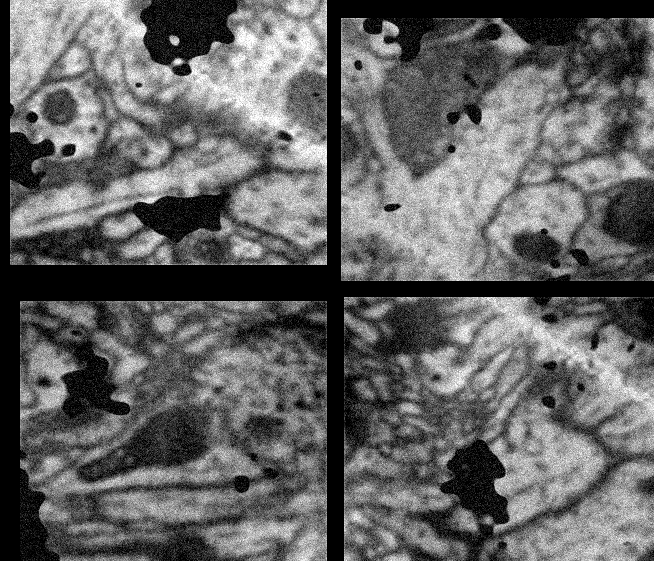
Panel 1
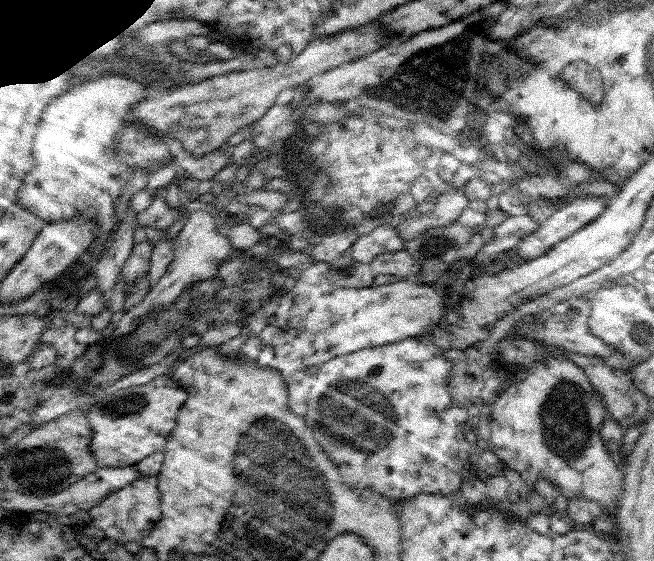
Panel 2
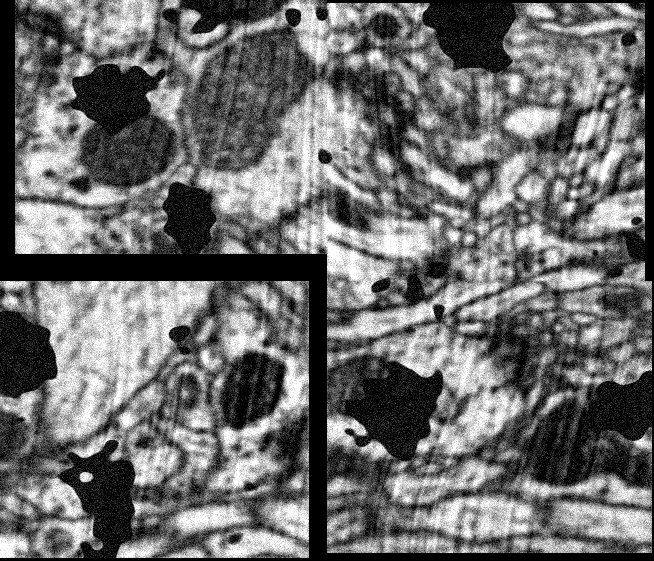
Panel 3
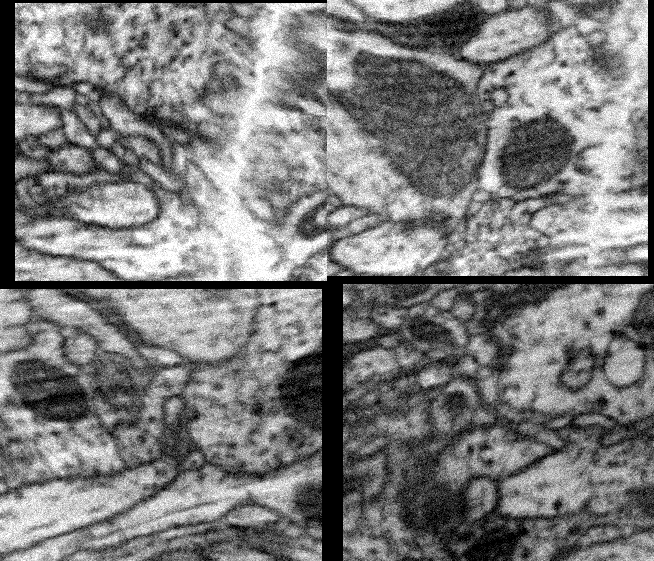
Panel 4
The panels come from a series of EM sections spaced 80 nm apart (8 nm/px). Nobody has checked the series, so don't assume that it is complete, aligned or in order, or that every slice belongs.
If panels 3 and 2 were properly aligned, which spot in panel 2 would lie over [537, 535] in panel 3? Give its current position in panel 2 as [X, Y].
[415, 1]

